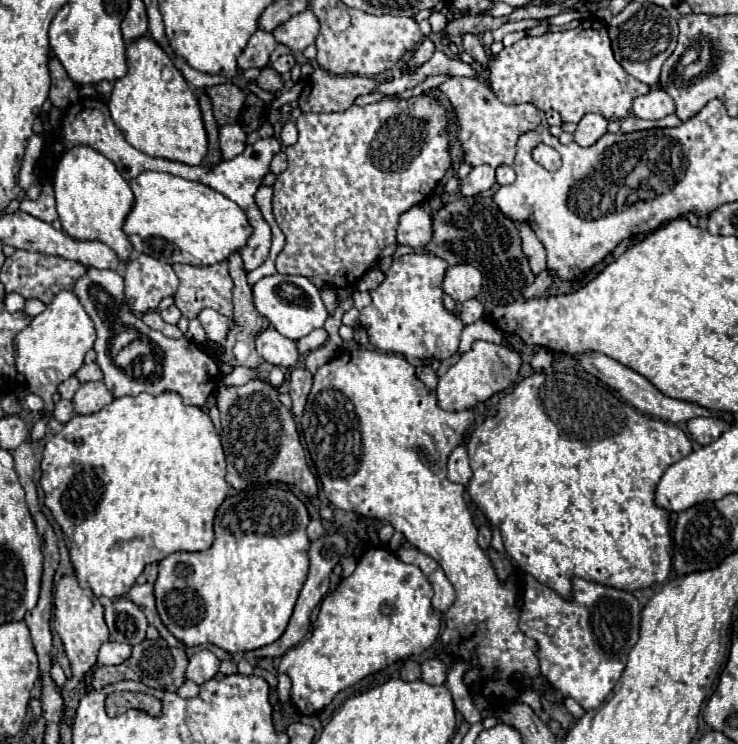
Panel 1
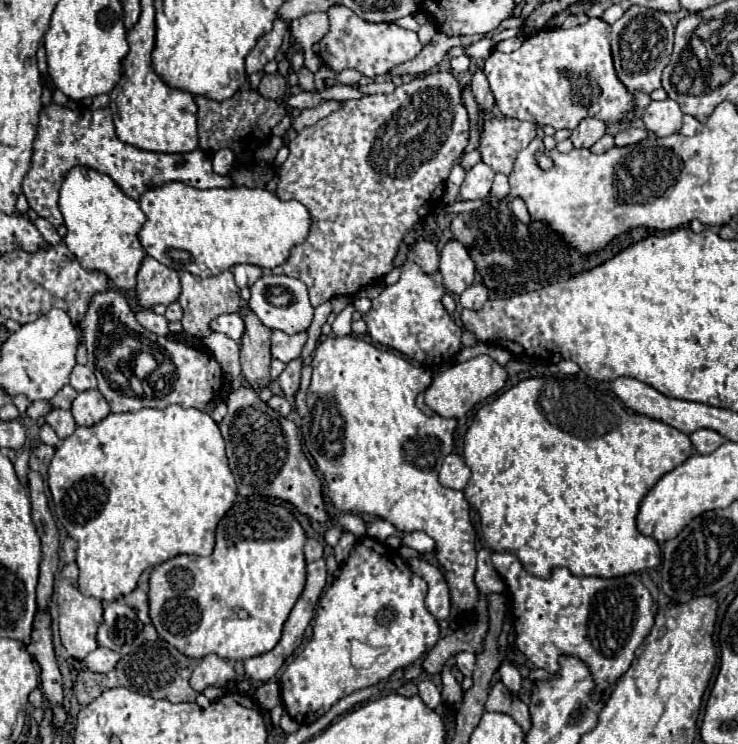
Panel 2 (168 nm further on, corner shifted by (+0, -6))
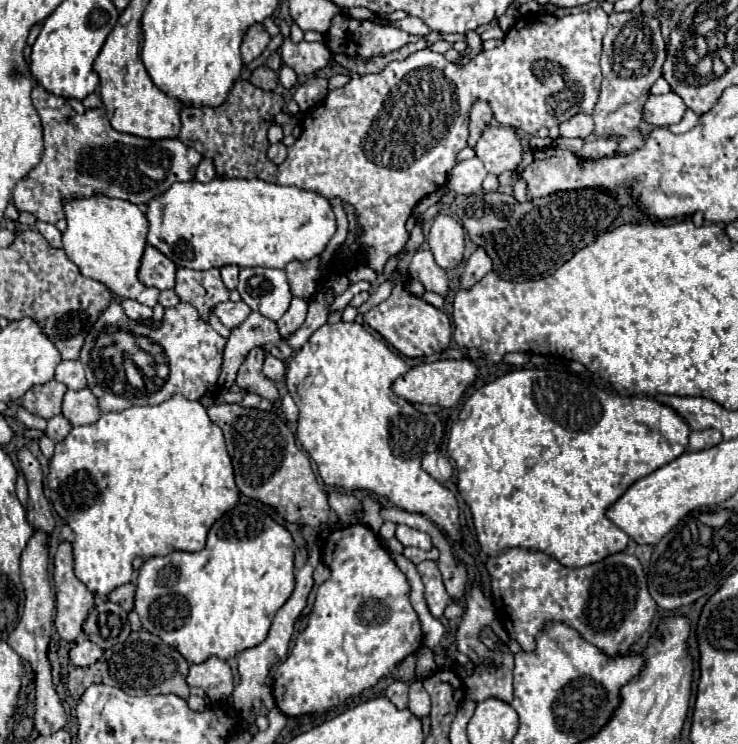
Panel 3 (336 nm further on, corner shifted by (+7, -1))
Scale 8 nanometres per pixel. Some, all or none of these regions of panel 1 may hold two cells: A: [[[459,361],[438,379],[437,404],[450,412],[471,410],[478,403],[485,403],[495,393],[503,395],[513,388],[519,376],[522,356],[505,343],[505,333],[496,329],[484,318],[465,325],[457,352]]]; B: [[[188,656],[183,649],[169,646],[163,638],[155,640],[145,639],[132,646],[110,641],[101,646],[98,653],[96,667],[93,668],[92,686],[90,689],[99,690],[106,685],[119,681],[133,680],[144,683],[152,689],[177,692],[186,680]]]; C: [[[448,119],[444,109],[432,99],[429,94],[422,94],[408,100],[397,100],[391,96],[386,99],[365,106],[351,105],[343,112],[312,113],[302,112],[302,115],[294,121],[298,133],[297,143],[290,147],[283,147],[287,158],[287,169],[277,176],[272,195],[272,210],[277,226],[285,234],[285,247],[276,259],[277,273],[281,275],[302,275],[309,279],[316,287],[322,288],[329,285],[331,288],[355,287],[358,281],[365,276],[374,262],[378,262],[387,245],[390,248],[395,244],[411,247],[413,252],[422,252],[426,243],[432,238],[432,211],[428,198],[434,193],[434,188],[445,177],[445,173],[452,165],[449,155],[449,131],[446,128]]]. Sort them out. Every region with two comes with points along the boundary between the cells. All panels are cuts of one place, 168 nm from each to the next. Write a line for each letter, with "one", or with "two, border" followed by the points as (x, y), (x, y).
A: two, border (504, 343), (476, 339), (460, 356)
B: two, border (132, 646), (131, 654), (118, 664), (96, 666)
C: two, border (426, 200), (413, 204), (398, 217), (395, 230), (396, 243)

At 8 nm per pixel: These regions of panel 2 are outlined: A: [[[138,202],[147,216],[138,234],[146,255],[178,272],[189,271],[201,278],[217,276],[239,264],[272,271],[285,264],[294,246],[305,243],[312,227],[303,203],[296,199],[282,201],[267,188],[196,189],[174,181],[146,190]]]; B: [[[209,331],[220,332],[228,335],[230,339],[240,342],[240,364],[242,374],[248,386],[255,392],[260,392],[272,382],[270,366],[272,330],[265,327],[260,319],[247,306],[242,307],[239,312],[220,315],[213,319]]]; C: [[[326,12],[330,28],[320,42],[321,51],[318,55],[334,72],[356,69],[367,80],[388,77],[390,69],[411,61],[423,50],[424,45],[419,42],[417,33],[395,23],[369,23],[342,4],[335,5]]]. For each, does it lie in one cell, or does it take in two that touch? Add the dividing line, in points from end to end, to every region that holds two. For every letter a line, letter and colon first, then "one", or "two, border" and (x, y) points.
A: one
B: two, border (237, 312), (244, 320), (244, 330), (240, 341)
C: one

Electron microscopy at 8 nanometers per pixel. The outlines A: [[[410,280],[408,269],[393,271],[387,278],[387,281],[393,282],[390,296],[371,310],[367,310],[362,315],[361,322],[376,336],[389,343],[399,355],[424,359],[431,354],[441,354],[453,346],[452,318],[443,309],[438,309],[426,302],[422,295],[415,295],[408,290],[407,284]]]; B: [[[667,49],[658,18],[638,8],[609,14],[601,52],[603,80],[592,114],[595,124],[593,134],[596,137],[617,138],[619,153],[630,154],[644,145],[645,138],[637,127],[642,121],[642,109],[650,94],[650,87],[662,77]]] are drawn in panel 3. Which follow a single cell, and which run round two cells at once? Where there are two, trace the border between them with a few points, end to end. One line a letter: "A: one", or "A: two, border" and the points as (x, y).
A: one
B: one

